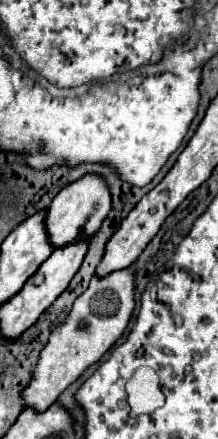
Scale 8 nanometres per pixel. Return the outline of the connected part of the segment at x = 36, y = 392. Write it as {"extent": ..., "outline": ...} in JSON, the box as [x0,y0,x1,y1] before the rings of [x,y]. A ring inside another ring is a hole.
{"extent":[23,267,137,411],"outline":[[[133,267],[111,271],[105,277],[93,277],[89,289],[77,297],[67,321],[53,329],[49,343],[41,351],[39,363],[33,371],[33,379],[23,391],[27,407],[43,411],[93,363],[97,363],[103,353],[121,337],[127,329],[133,309],[135,309],[135,279],[137,271]]]}

